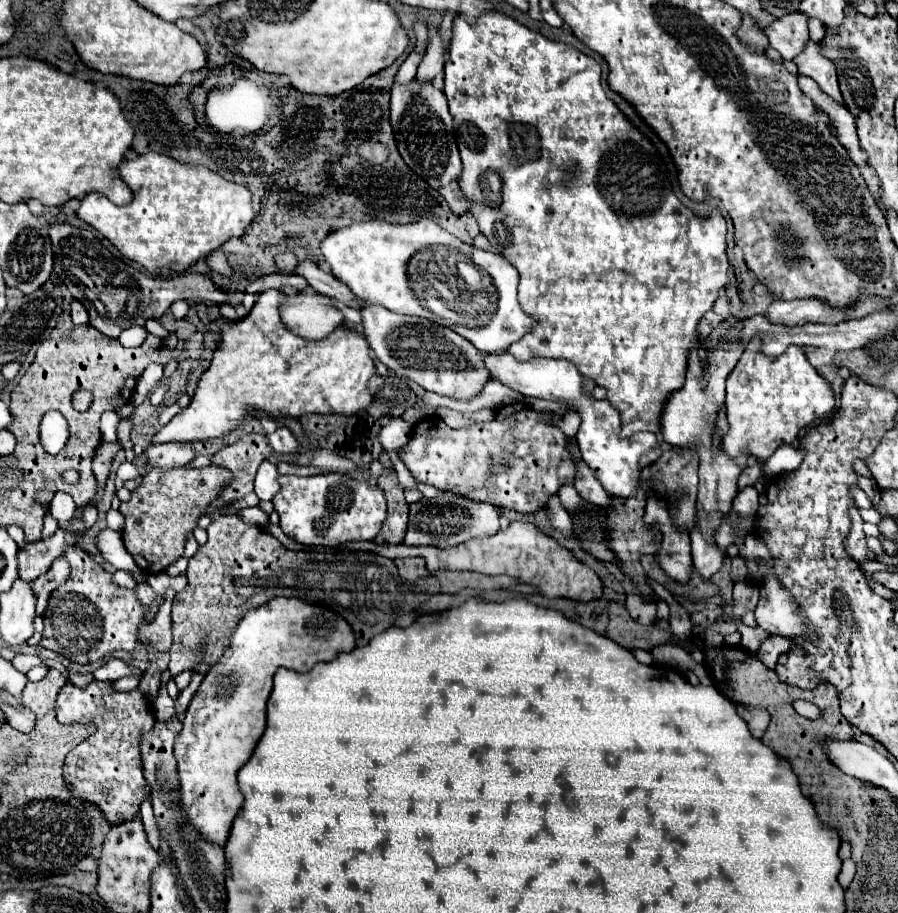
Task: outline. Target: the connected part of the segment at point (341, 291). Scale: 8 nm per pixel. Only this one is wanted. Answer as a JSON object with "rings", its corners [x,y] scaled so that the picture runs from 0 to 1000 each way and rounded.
{"rings":[[[336,286],[332,292],[330,292],[330,299],[332,301],[339,301],[341,308],[359,323],[363,325],[370,325],[370,327],[376,327],[381,332],[396,332],[399,336],[408,336],[410,332],[405,330],[399,330],[394,325],[394,321],[385,314],[385,310],[381,310],[376,303],[372,303],[367,297],[361,297],[356,295],[352,288],[347,286]]]}

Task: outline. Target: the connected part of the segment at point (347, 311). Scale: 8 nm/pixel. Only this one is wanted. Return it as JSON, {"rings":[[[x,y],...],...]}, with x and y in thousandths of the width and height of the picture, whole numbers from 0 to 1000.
{"rings":[[[380,331],[374,332],[374,336],[381,341],[383,346],[385,347],[386,356],[394,363],[399,365],[404,365],[404,357],[403,357],[403,348],[401,345],[401,341],[389,337],[381,333]]]}

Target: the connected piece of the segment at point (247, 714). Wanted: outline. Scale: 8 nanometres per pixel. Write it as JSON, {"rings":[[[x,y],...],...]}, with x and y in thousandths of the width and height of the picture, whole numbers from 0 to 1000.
{"rings":[[[305,654],[298,660],[276,669],[265,682],[256,709],[249,713],[245,724],[232,735],[227,748],[218,757],[207,783],[205,796],[196,807],[194,827],[198,834],[200,849],[200,869],[203,869],[203,888],[209,893],[212,901],[227,915],[232,921],[249,928],[258,899],[269,884],[272,871],[265,862],[263,849],[267,840],[278,831],[287,809],[296,798],[296,768],[303,757],[303,742],[310,731],[318,731],[325,735],[343,735],[352,726],[370,724],[379,717],[379,713],[392,713],[396,709],[396,700],[392,687],[376,671],[341,660],[332,654]]]}

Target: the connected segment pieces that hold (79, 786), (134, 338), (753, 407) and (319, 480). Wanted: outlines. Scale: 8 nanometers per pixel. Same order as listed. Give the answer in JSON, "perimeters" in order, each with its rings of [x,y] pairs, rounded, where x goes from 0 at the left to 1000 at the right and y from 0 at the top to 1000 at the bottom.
{"perimeters":[[[[105,744],[94,755],[76,748],[65,759],[62,788],[71,794],[82,790],[105,790],[109,796],[107,803],[82,818],[71,834],[71,855],[76,858],[78,869],[89,877],[109,884],[122,904],[151,897],[158,877],[163,875],[163,855],[156,834],[156,805],[167,801],[174,792],[167,766],[160,763],[156,755],[140,759],[129,757],[125,746]]],[[[143,358],[134,365],[131,373],[136,380],[156,380],[160,376],[163,367],[165,367],[165,363],[158,358]]],[[[837,371],[808,419],[811,474],[804,492],[817,503],[826,496],[853,505],[869,487],[889,485],[889,472],[929,448],[924,419],[900,398],[891,380],[882,378],[869,391],[846,387],[846,371]]],[[[363,518],[363,520],[350,520],[350,522],[314,520],[312,533],[314,533],[312,540],[303,547],[305,558],[312,564],[312,577],[323,590],[336,597],[376,599],[379,595],[385,595],[385,593],[414,593],[430,568],[430,547],[425,536],[412,533],[410,529],[401,529],[381,518]]]]}

